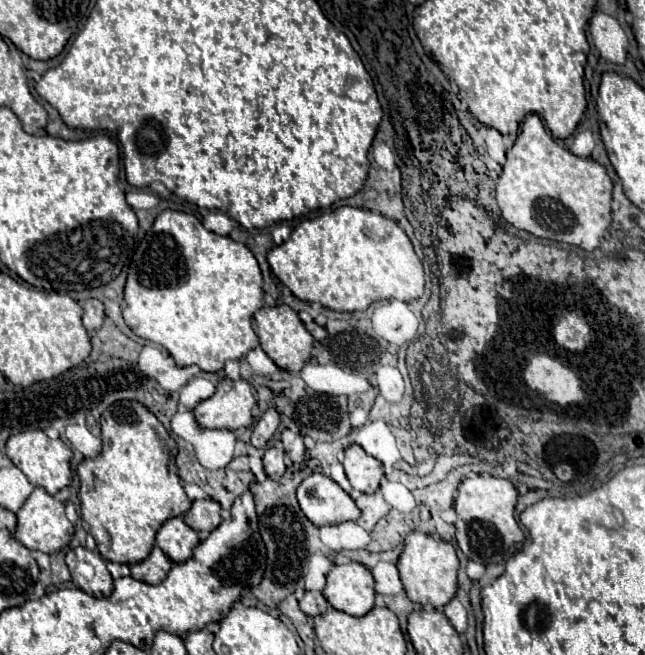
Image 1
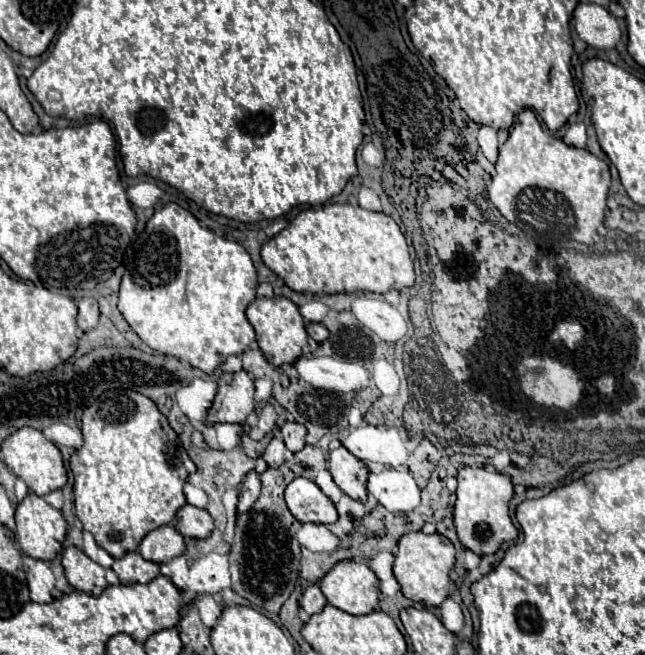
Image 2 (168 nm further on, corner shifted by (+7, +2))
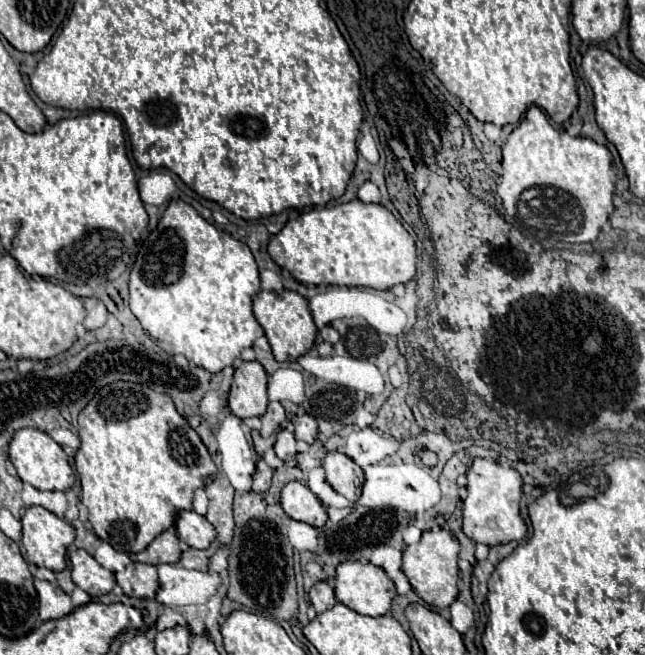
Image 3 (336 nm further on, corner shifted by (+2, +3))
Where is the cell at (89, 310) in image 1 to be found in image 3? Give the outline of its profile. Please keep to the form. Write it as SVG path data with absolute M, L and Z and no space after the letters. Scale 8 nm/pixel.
M82 299L84 301L84 307L88 311L86 319L84 319L84 327L86 329L98 329L106 323L106 317L108 317L108 311L104 307L102 301L98 299Z

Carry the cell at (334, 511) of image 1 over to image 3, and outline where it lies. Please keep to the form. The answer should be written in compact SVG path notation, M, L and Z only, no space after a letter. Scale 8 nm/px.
M300 481L288 483L282 489L280 501L284 511L296 521L304 521L314 527L324 527L324 523L328 521L328 513L322 501Z

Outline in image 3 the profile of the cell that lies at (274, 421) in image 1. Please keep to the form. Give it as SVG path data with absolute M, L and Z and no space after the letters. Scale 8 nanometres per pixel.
M278 401L268 403L268 411L260 417L260 421L262 421L260 435L262 435L262 437L270 437L272 433L276 433L276 431L280 429L280 425L282 425L284 419L286 419L286 415L284 415L282 405L280 405Z

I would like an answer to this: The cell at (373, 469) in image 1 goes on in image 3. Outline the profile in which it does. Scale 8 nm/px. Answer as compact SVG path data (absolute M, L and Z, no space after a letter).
M330 451L322 467L326 469L326 481L340 493L344 495L350 503L356 503L362 495L362 485L364 485L364 471L360 465L356 465L348 455L340 451Z

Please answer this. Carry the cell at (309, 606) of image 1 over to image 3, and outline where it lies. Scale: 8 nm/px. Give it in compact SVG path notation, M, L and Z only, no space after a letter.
M326 581L314 583L308 595L310 595L310 603L314 605L316 613L324 613L324 611L328 611L330 607L334 607L334 603L336 603L334 589L332 589Z

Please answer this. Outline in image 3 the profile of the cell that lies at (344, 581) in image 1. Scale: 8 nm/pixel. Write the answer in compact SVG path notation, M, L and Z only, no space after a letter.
M344 561L336 569L336 599L360 615L380 617L390 611L396 595L386 573L364 561Z

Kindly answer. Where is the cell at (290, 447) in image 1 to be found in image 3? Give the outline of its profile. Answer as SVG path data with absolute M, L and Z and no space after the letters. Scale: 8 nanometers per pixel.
M298 415L292 419L294 423L294 435L298 441L306 441L306 443L314 443L318 437L318 425L310 415Z

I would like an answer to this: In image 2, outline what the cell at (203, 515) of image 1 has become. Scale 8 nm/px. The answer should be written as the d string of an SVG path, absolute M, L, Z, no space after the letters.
M185 504L181 510L177 510L173 526L181 536L197 538L197 540L209 538L215 530L215 524L213 524L213 518L209 516L209 512L195 508L191 504Z

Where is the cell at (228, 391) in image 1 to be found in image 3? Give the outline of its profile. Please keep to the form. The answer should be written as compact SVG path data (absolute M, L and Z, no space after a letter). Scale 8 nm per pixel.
M244 361L234 371L228 409L240 419L260 417L266 411L266 371L258 361Z

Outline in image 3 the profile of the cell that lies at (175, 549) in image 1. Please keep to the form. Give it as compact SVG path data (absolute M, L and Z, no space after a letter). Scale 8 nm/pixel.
M168 529L160 533L144 551L130 555L134 561L140 563L150 563L150 565L162 565L162 563L178 563L182 549L178 545L178 535L174 529Z

